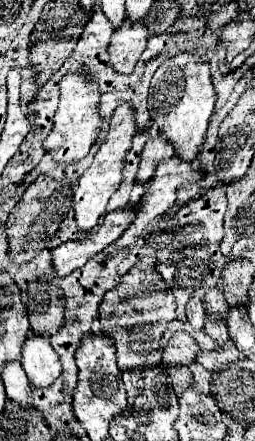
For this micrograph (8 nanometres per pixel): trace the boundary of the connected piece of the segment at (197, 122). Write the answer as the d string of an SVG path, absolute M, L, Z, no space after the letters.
M179 53L159 65L149 87L149 115L157 123L159 133L173 145L177 157L187 161L195 159L199 147L205 141L209 119L215 105L215 87L211 83L211 69L207 57L195 57L193 53Z

